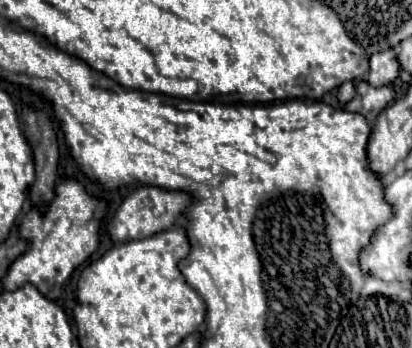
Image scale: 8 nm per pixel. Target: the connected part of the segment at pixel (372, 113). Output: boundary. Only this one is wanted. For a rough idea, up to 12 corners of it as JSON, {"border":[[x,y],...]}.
{"border":[[359,81],[357,95],[345,109],[373,123],[393,101],[391,85]]}

